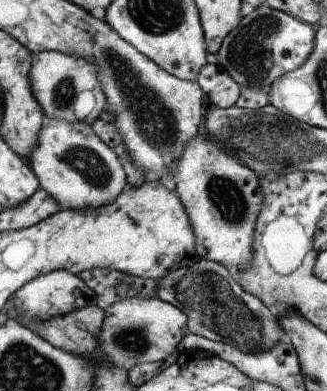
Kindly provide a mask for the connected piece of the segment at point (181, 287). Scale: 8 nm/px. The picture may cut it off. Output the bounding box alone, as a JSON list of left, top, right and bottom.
[157,258,286,354]

